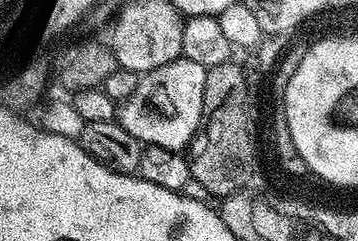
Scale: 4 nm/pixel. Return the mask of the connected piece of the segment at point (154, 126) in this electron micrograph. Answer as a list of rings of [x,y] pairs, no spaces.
[[[179,58],[145,73],[131,96],[121,101],[116,112],[117,123],[144,146],[164,146],[164,150],[182,152],[202,124],[206,70],[200,62]]]

